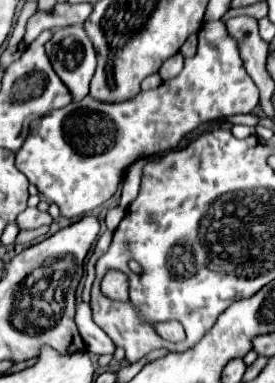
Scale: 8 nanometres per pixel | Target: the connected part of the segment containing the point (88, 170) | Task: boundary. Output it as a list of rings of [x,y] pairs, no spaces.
[[[221,20],[205,22],[197,36],[197,54],[185,58],[181,74],[159,88],[119,104],[103,104],[85,96],[31,124],[29,136],[17,152],[17,168],[49,202],[61,208],[63,216],[81,218],[107,202],[135,160],[175,148],[185,134],[207,120],[251,114],[259,104],[259,88],[247,76],[225,24]]]

